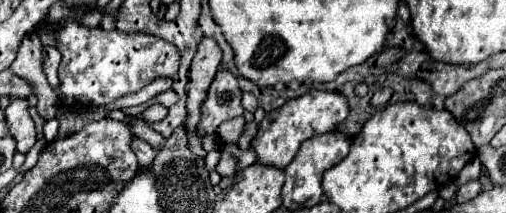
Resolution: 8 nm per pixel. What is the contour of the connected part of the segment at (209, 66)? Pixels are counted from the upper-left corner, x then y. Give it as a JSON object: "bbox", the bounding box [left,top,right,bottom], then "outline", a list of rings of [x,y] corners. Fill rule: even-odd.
{"bbox":[185,37,221,159],"outline":[[[203,37],[197,53],[191,61],[189,69],[189,85],[187,85],[187,121],[185,121],[185,131],[189,139],[191,151],[205,159],[205,149],[201,147],[201,135],[195,131],[199,123],[199,107],[203,105],[203,99],[207,99],[207,87],[211,85],[211,79],[215,79],[221,63],[221,49],[211,37]]]}

